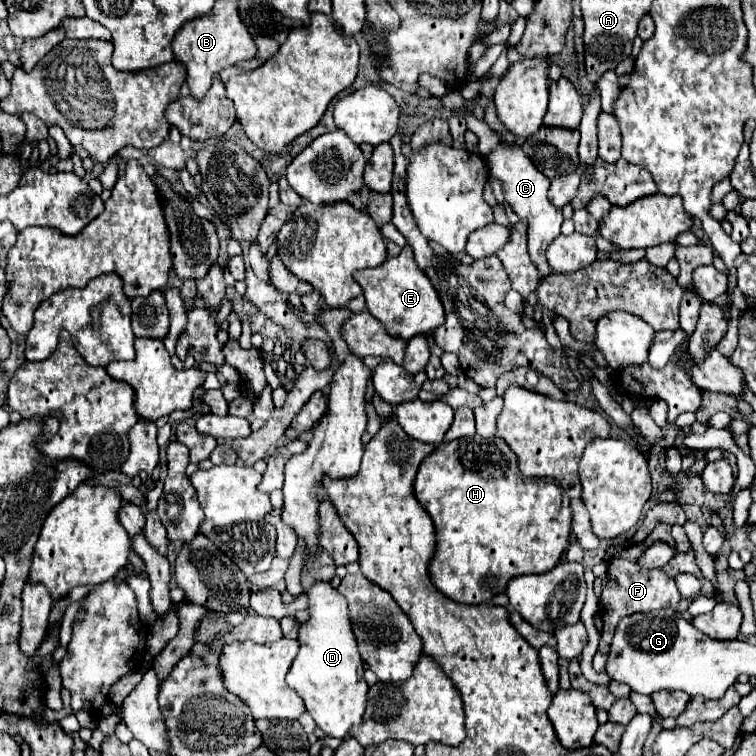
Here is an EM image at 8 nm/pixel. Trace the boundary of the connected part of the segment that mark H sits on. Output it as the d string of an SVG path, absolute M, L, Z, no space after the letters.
M477 434L471 438L459 438L453 442L443 442L439 444L419 466L417 478L415 478L415 496L419 500L419 504L427 510L427 514L433 520L435 526L435 536L437 536L437 546L435 546L435 554L429 562L429 578L433 582L433 586L443 592L447 598L461 602L461 604L485 604L491 602L497 594L503 594L507 590L509 580L523 576L523 574L545 574L551 568L555 568L563 556L563 552L569 546L569 528L571 528L571 510L567 506L567 514L563 512L563 490L559 486L555 486L553 480L547 478L523 478L523 474L517 468L517 456L511 452L511 448L505 444L505 440L493 436L493 438L479 438Z

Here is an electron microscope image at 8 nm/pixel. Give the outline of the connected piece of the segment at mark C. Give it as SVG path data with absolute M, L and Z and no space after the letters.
M491 106L485 108L485 122L497 130L499 134L503 134L503 140L501 144L487 156L487 166L489 166L489 172L491 176L499 178L503 182L503 188L505 188L505 200L511 204L511 208L515 210L515 214L519 218L527 218L529 222L529 256L531 256L531 262L535 264L535 268L539 270L539 276L541 278L547 278L551 276L551 266L547 264L547 258L545 258L545 248L559 236L561 232L561 222L563 222L563 216L561 216L561 210L555 208L549 198L547 198L547 190L549 190L549 180L533 166L533 162L523 154L521 150L521 144L515 140L515 136L511 136L505 126L497 120L497 112Z

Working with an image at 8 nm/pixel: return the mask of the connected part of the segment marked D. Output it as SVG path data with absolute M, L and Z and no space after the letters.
M327 580L313 584L307 594L311 616L299 626L299 642L303 646L287 674L287 684L303 698L317 728L331 738L345 738L355 724L363 722L367 706L369 686L363 678L363 662L357 652L343 596Z

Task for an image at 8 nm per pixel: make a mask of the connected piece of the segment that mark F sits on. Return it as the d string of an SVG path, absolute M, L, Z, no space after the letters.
M657 524L655 530L641 542L641 544L635 544L635 546L629 546L625 548L623 552L615 554L611 564L609 564L609 570L607 570L607 586L599 598L599 606L603 606L603 630L601 630L601 642L599 642L599 648L597 648L597 654L593 658L593 668L597 672L603 672L605 670L605 662L607 662L607 648L611 644L611 636L617 628L617 622L623 618L623 616L629 616L629 614L635 614L635 612L651 612L651 610L657 610L657 608L671 608L675 612L685 612L691 604L689 598L683 598L683 596L677 596L677 586L675 586L675 576L677 576L677 564L682 564L682 573L692 573L701 578L701 570L695 566L695 552L693 548L687 550L687 552L677 552L667 566L663 568L653 568L653 570L641 570L637 566L637 558L641 556L641 552L653 544L655 540L665 540L669 542L671 548L677 548L677 542L673 540L671 536L671 526L669 524Z

